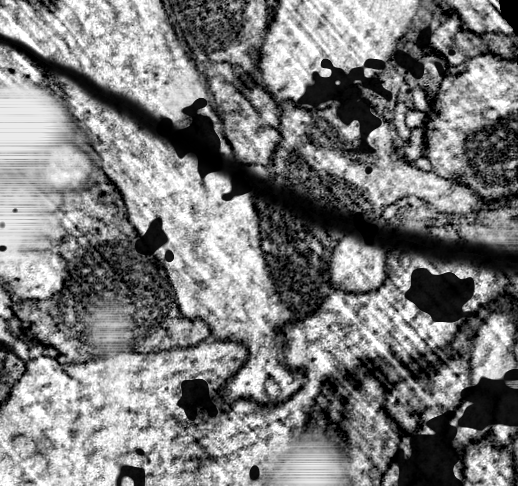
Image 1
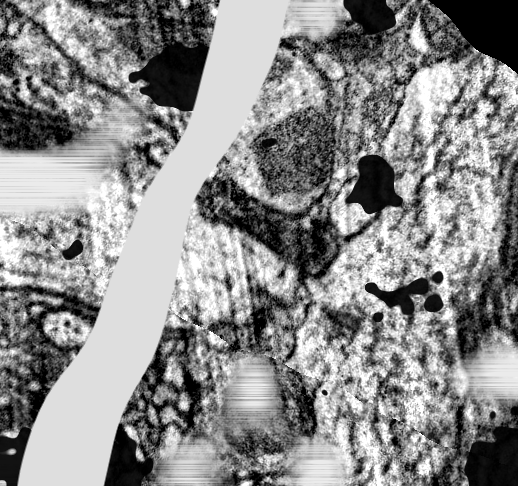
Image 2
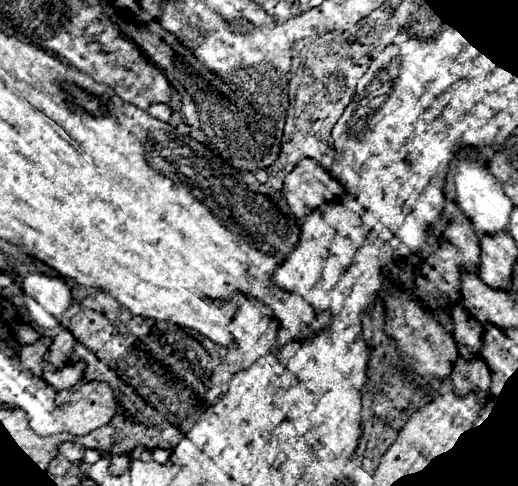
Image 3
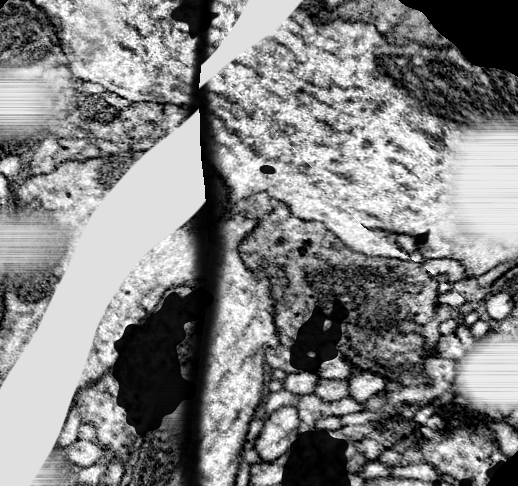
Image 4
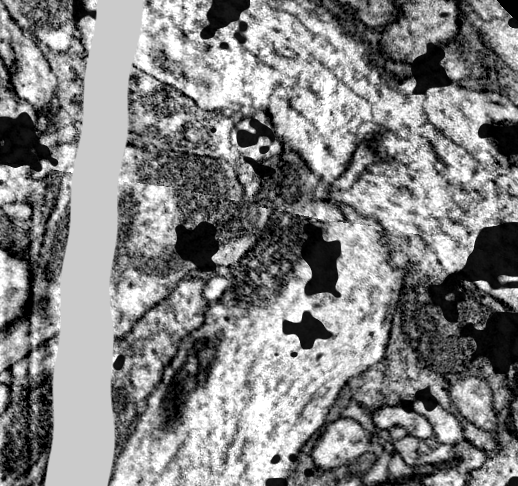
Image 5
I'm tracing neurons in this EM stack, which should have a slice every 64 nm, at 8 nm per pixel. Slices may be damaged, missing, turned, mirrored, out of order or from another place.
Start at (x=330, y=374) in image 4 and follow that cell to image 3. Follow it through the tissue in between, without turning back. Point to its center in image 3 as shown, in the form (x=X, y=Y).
(x=65, y=379)

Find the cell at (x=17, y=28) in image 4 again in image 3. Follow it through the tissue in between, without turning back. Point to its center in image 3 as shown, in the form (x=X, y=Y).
(x=421, y=14)

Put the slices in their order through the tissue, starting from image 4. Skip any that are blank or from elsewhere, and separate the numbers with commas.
4, 2, 5, 3, 1

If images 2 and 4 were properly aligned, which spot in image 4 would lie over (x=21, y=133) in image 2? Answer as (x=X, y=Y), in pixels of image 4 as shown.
(x=170, y=434)

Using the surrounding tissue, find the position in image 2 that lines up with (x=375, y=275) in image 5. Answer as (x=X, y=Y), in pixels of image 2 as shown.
(x=253, y=310)

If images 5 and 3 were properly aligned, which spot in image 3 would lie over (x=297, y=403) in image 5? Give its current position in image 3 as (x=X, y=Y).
(x=81, y=243)

